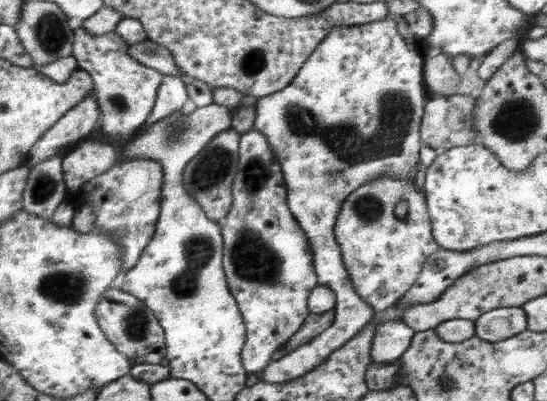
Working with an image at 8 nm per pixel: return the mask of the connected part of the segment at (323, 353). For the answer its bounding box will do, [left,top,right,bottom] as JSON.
[252,17,427,384]

